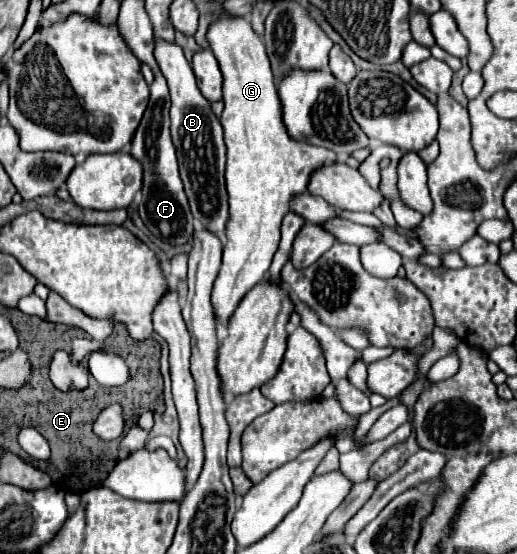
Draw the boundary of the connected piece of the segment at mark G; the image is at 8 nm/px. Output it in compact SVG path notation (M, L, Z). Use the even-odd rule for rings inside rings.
M215 18L207 30L207 42L223 74L225 110L221 124L227 146L225 180L231 208L225 224L227 242L223 248L223 264L211 292L211 304L217 324L227 326L243 296L269 274L273 254L279 248L281 222L289 212L293 196L307 190L313 170L325 162L335 162L337 156L327 148L297 142L287 136L285 124L281 122L281 98L277 96L265 44L253 30L249 18Z

